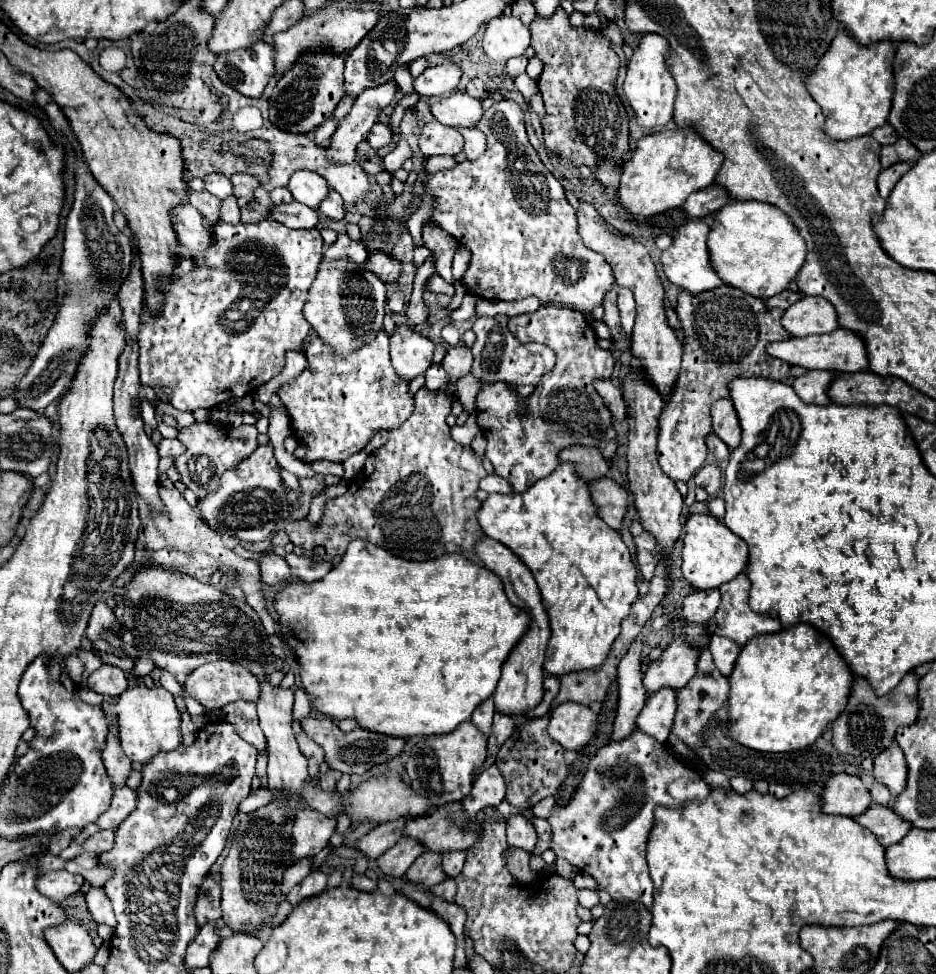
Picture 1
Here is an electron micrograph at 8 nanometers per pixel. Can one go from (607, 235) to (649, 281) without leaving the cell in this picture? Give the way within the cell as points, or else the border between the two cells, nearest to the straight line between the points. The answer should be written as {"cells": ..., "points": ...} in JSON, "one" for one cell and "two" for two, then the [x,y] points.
{"cells":"one","points":[[627,258]]}

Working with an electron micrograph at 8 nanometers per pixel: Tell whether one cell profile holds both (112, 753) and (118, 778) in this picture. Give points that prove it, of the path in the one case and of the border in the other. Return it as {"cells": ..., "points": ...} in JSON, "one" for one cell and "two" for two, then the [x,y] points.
{"cells":"one","points":[[117,766]]}

